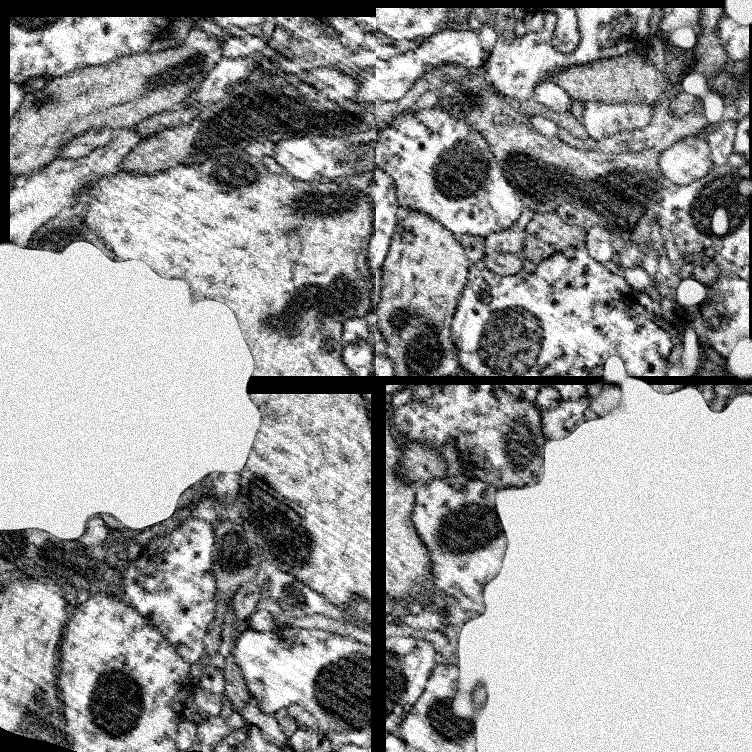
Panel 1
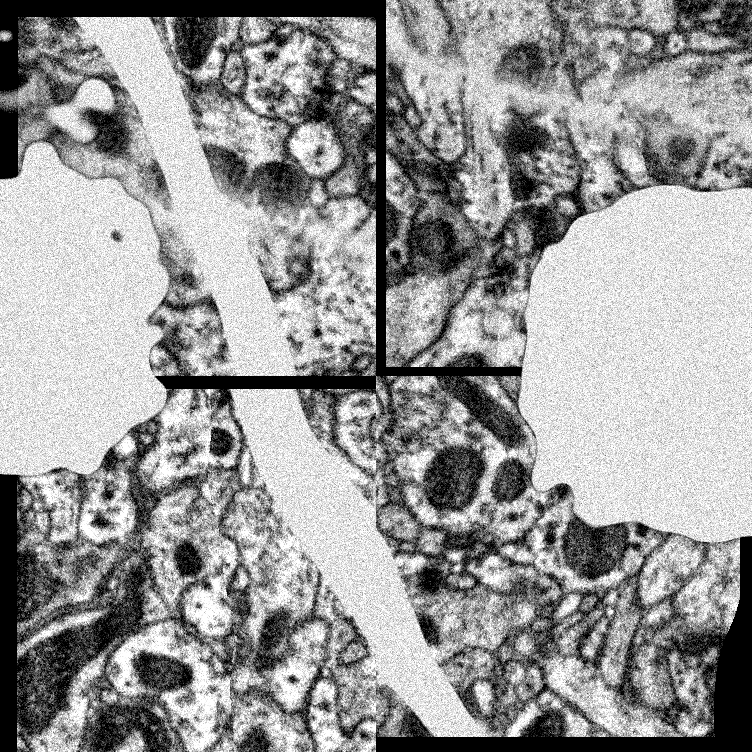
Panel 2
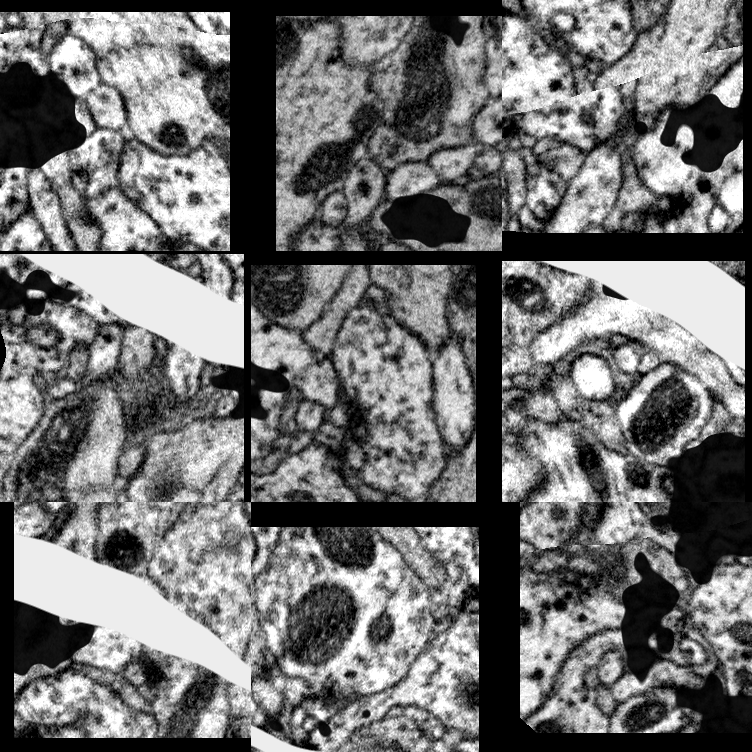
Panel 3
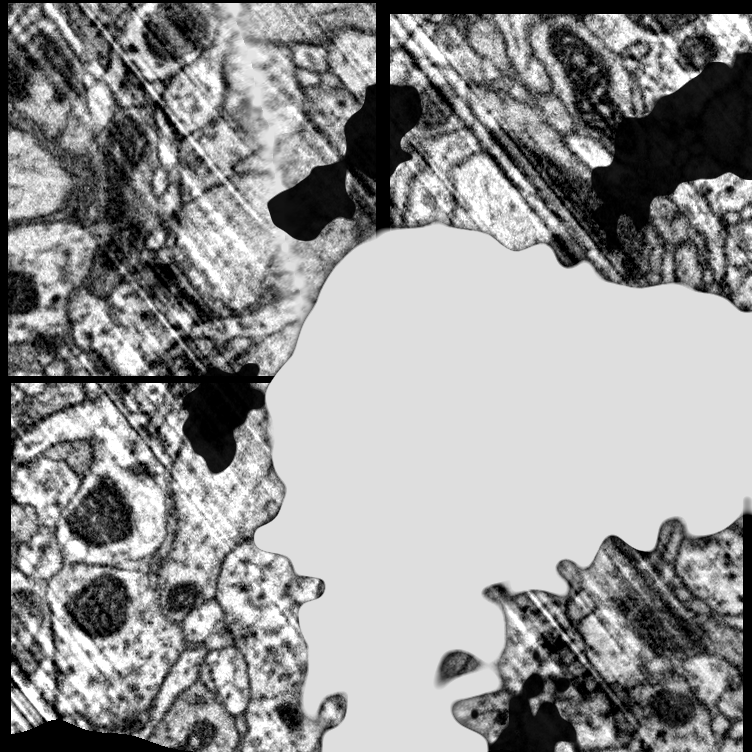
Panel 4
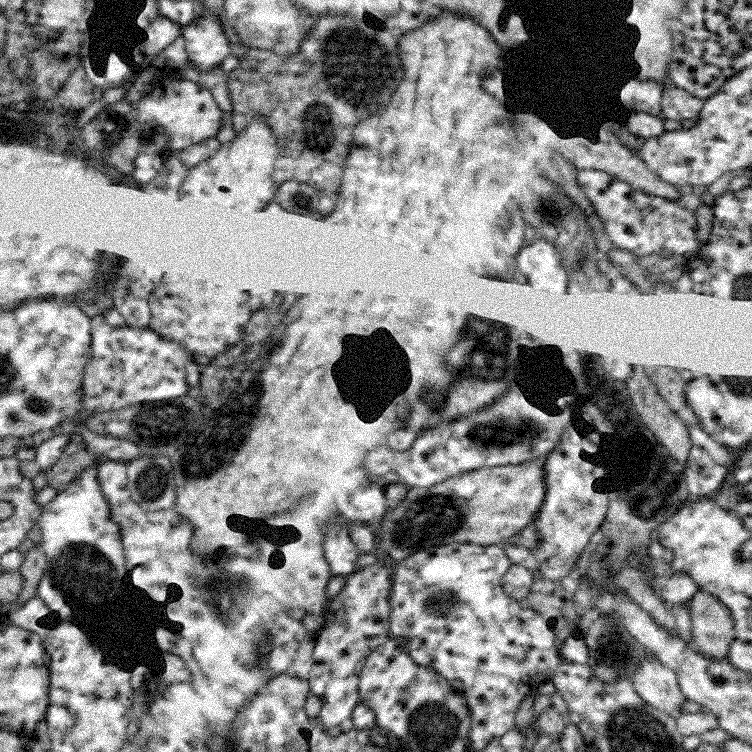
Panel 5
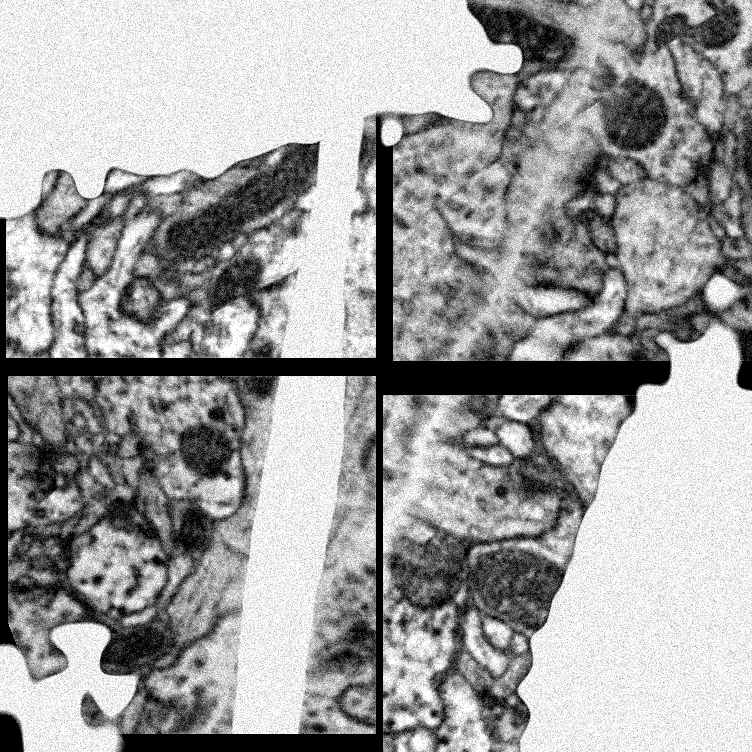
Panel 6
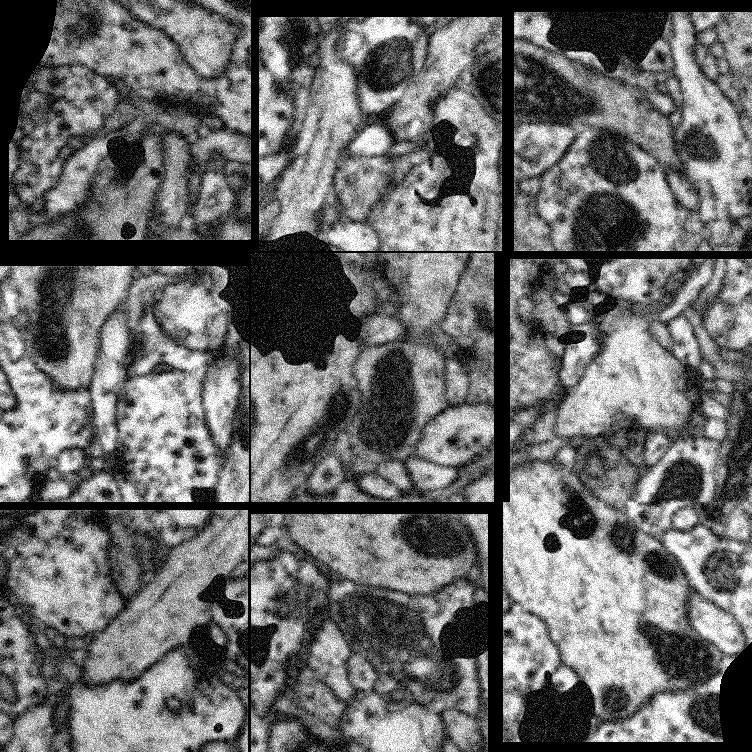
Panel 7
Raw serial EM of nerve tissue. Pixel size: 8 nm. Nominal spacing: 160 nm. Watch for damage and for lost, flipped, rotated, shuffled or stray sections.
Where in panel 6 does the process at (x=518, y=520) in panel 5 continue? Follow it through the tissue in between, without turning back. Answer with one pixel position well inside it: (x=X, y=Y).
(x=446, y=487)

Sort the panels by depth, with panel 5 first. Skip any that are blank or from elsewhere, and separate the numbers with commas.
5, 1, 4, 6, 7, 3, 2

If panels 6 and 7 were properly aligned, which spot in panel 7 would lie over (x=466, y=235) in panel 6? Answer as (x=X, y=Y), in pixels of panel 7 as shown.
(x=410, y=284)

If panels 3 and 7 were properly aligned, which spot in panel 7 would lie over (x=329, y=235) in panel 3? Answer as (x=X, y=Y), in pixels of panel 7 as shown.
(x=274, y=545)

